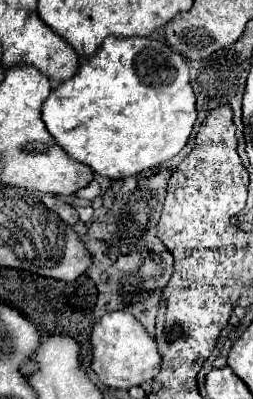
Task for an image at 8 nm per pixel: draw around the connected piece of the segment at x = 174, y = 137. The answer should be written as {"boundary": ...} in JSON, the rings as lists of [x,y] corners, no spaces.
{"boundary":[[[106,37],[104,43],[100,45],[100,49],[86,61],[82,61],[78,73],[60,83],[48,97],[46,101],[42,103],[42,121],[48,129],[48,133],[54,137],[54,141],[66,151],[66,155],[78,163],[84,163],[88,165],[94,173],[102,175],[102,177],[108,177],[108,179],[124,179],[124,177],[130,177],[130,175],[138,175],[140,171],[146,171],[150,167],[156,167],[168,159],[172,159],[174,155],[180,153],[180,149],[186,145],[190,133],[192,133],[192,127],[194,127],[194,121],[196,121],[196,97],[192,93],[192,87],[190,87],[190,75],[188,75],[188,65],[186,65],[186,59],[172,51],[166,43],[160,43],[152,37]]]}

